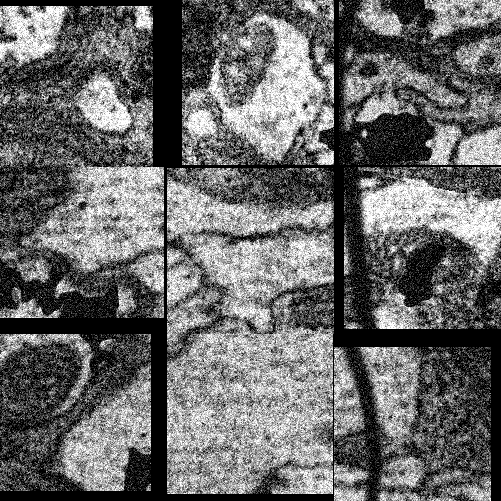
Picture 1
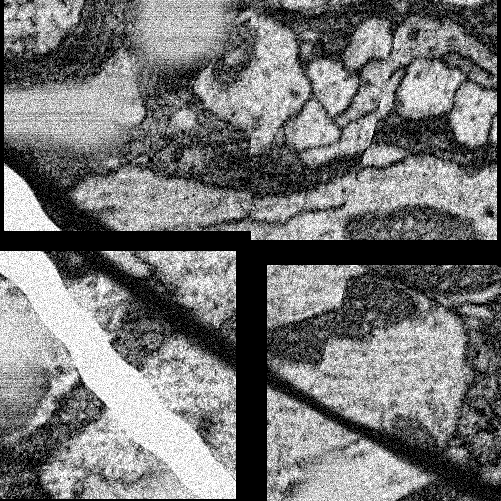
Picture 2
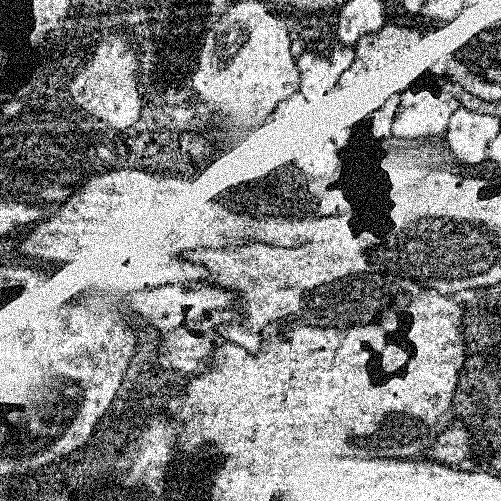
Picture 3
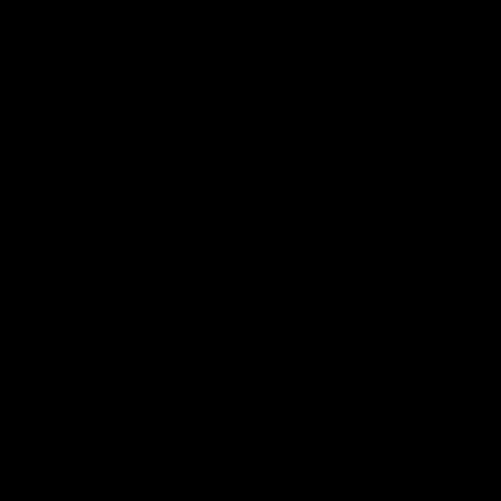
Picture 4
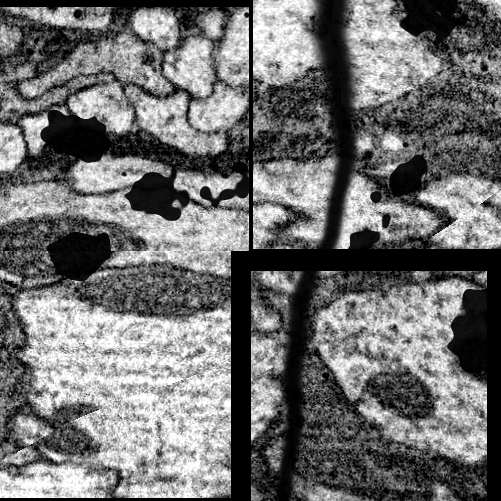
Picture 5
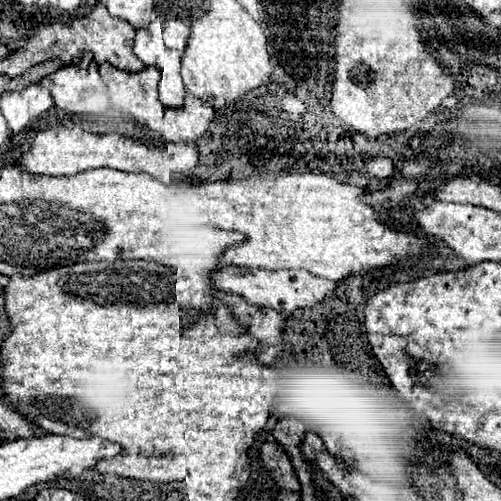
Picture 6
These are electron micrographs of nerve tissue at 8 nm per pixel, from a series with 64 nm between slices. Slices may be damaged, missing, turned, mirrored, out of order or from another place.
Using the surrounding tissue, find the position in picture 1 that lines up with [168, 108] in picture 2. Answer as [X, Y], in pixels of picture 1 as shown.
[188, 103]

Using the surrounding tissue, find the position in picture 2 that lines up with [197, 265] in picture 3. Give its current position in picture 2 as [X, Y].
[172, 258]

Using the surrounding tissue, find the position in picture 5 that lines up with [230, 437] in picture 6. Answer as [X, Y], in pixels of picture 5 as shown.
[207, 424]

